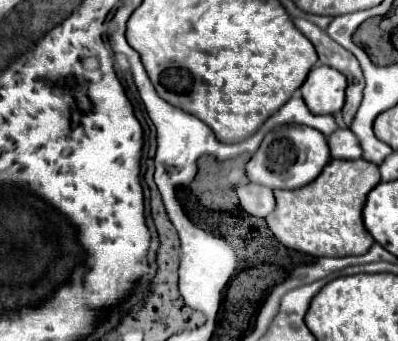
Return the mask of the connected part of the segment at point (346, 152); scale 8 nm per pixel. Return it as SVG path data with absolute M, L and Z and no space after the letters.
M349 128L333 132L329 136L329 148L331 148L331 158L357 160L363 156L363 148L359 148L359 140L355 140L355 134Z

